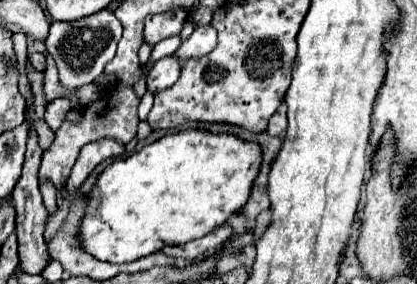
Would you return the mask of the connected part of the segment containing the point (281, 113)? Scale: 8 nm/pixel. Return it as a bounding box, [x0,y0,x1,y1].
[268,101,286,135]

